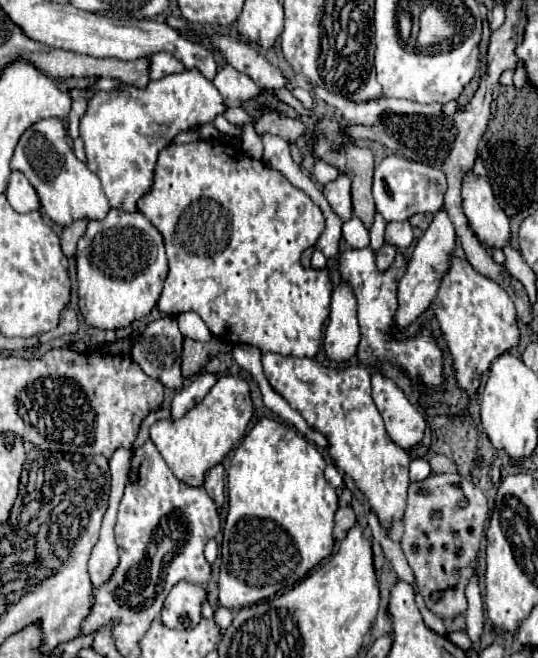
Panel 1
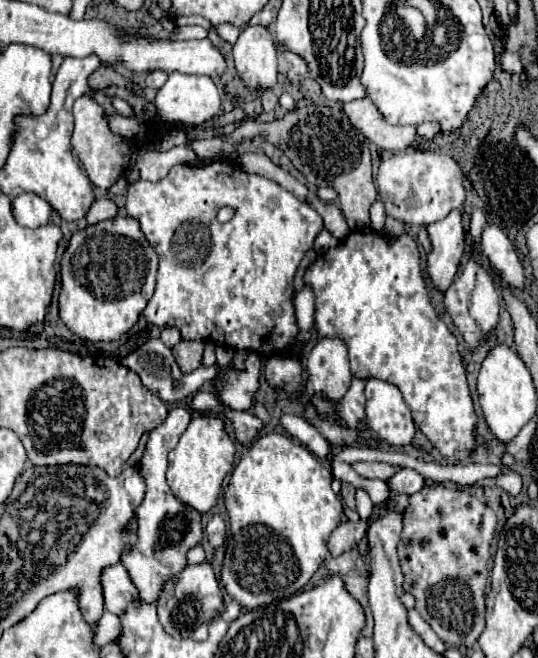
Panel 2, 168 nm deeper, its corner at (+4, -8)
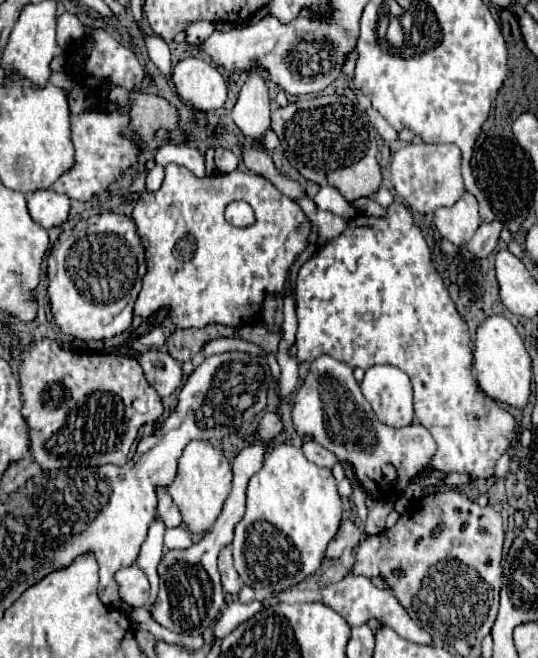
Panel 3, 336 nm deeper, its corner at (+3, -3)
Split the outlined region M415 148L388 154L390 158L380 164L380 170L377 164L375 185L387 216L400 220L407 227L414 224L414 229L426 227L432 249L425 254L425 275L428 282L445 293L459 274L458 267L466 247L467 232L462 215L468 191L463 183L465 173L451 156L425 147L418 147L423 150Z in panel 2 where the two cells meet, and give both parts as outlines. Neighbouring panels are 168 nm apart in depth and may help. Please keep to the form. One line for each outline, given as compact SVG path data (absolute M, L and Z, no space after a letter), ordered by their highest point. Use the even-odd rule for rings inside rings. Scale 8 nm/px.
M418 147L423 150L415 148L388 154L390 158L380 164L380 170L377 164L374 179L387 216L400 220L407 227L414 224L414 229L418 229L442 220L456 209L463 209L468 190L463 183L465 173L451 156L425 147Z
M456 209L426 227L432 249L425 254L425 275L428 282L444 293L458 276L460 260L465 252L467 232L463 211Z

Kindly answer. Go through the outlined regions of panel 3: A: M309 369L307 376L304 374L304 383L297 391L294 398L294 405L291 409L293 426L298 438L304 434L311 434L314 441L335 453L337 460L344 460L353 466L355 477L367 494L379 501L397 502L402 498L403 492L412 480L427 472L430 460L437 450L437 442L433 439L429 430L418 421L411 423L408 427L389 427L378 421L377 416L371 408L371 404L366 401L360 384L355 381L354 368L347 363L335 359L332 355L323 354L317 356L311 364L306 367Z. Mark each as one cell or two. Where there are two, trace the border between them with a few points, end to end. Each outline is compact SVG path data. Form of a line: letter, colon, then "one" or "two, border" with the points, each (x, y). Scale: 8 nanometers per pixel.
A: one

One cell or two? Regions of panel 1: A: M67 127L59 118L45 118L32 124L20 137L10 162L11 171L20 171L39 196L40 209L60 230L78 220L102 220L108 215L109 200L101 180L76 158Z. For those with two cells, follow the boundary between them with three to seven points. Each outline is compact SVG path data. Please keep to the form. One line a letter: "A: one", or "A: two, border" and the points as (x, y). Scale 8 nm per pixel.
A: one

